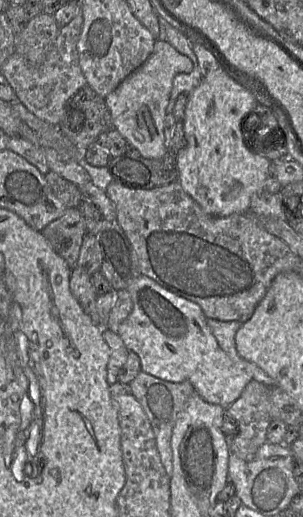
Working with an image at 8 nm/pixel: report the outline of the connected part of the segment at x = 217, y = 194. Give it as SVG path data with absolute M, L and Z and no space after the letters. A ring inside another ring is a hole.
M222 65L214 72L202 78L200 84L188 95L183 121L186 146L175 155L178 179L183 190L210 215L226 217L232 214L246 214L250 210L250 200L254 193L264 189L272 163L265 156L256 153L247 138L245 125L249 114L259 106L266 105L263 93L236 78ZM255 94L262 98L257 102Z

